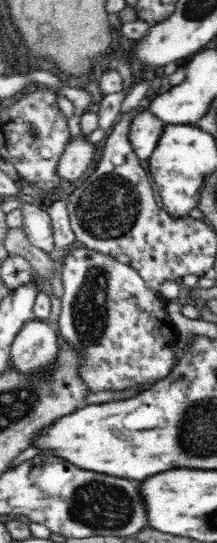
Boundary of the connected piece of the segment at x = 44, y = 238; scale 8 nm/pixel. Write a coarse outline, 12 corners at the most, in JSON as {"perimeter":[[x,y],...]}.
{"perimeter":[[22,202],[22,228],[45,253],[56,247],[51,220],[35,203]]}

